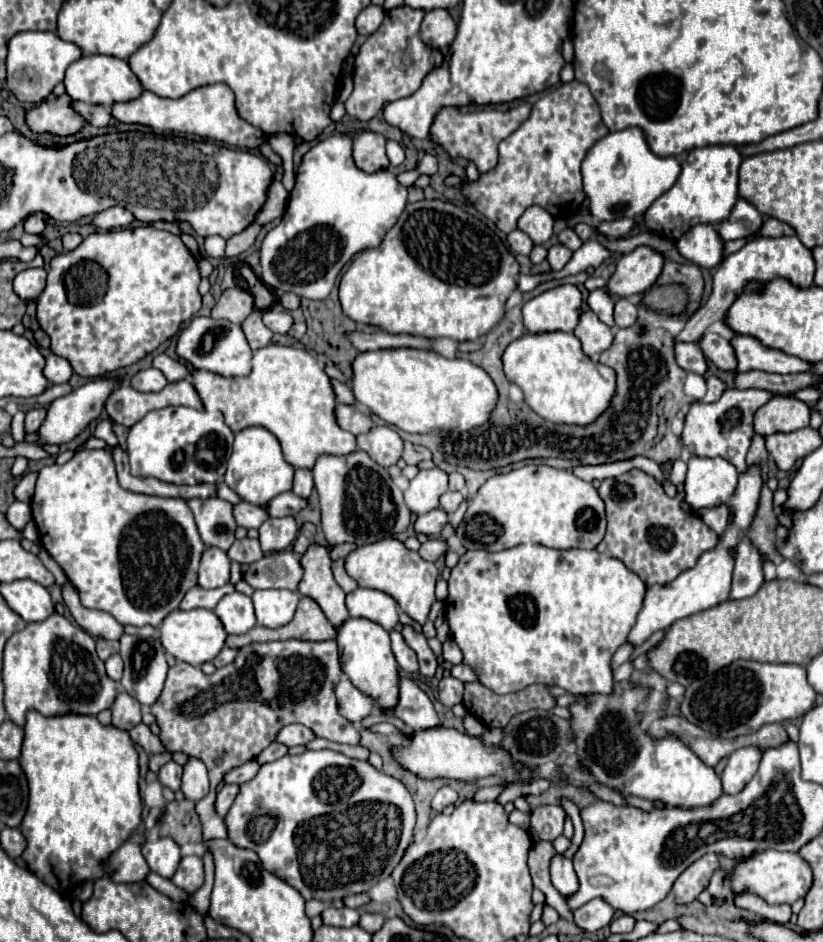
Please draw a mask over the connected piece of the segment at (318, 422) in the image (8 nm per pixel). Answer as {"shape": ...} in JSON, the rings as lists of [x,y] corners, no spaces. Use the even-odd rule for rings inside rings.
{"shape":[[[271,342],[254,351],[252,373],[246,377],[222,377],[210,371],[196,369],[192,375],[192,385],[196,387],[206,411],[220,411],[226,425],[238,433],[246,427],[266,427],[282,445],[284,459],[294,469],[312,469],[320,455],[348,455],[358,451],[356,437],[336,423],[336,395],[330,377],[324,373],[322,363],[318,363],[315,353],[299,345],[284,346]]]}

